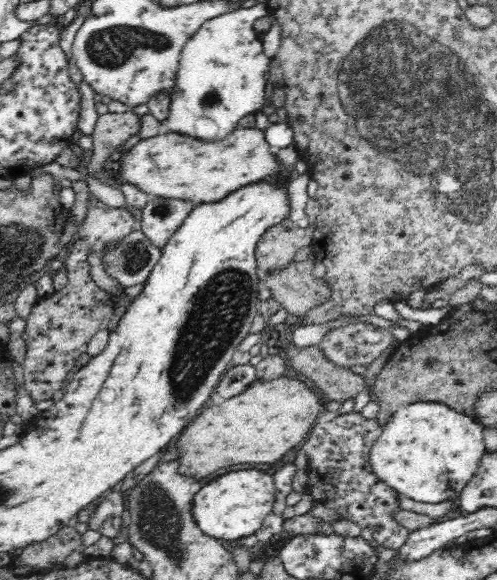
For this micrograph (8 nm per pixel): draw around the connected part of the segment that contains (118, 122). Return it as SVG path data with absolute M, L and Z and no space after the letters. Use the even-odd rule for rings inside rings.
M128 111L127 113L106 113L99 115L94 127L92 156L86 170L86 177L94 177L97 171L109 167L114 151L130 137L139 133L141 117Z

